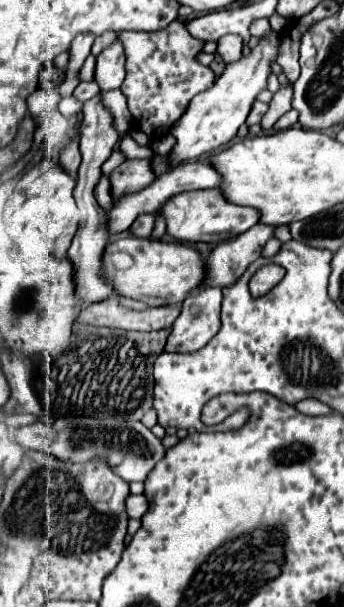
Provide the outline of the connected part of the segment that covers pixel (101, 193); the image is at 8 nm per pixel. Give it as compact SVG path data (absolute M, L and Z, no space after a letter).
M104 175L104 177L100 179L100 183L96 185L94 195L96 195L98 205L100 205L104 211L110 211L110 209L112 209L114 199L112 199L112 195L110 195L110 181L108 181L108 177L106 177L106 175Z

